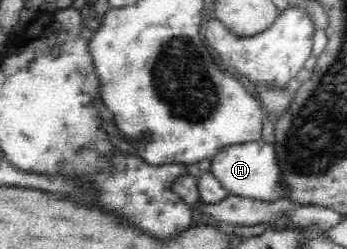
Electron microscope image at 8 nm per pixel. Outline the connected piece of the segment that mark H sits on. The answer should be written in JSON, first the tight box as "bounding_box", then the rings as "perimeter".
{"bounding_box":[209,140,285,201],"perimeter":[[[264,140],[245,141],[245,143],[233,143],[219,149],[211,157],[209,171],[217,178],[219,184],[227,190],[228,194],[241,197],[261,199],[263,201],[281,200],[285,193],[285,186],[281,184],[281,171],[275,160],[273,145]]]}

